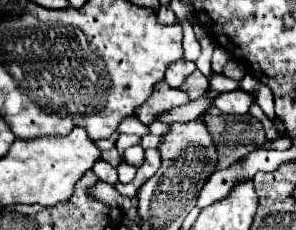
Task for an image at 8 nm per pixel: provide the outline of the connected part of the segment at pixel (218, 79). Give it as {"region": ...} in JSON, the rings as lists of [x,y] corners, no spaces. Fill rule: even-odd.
{"region":[[[212,74],[210,84],[212,84],[212,92],[222,94],[222,92],[226,92],[226,90],[234,90],[234,88],[238,88],[240,82],[238,82],[238,80],[232,80],[232,78],[224,76],[224,74]]]}

